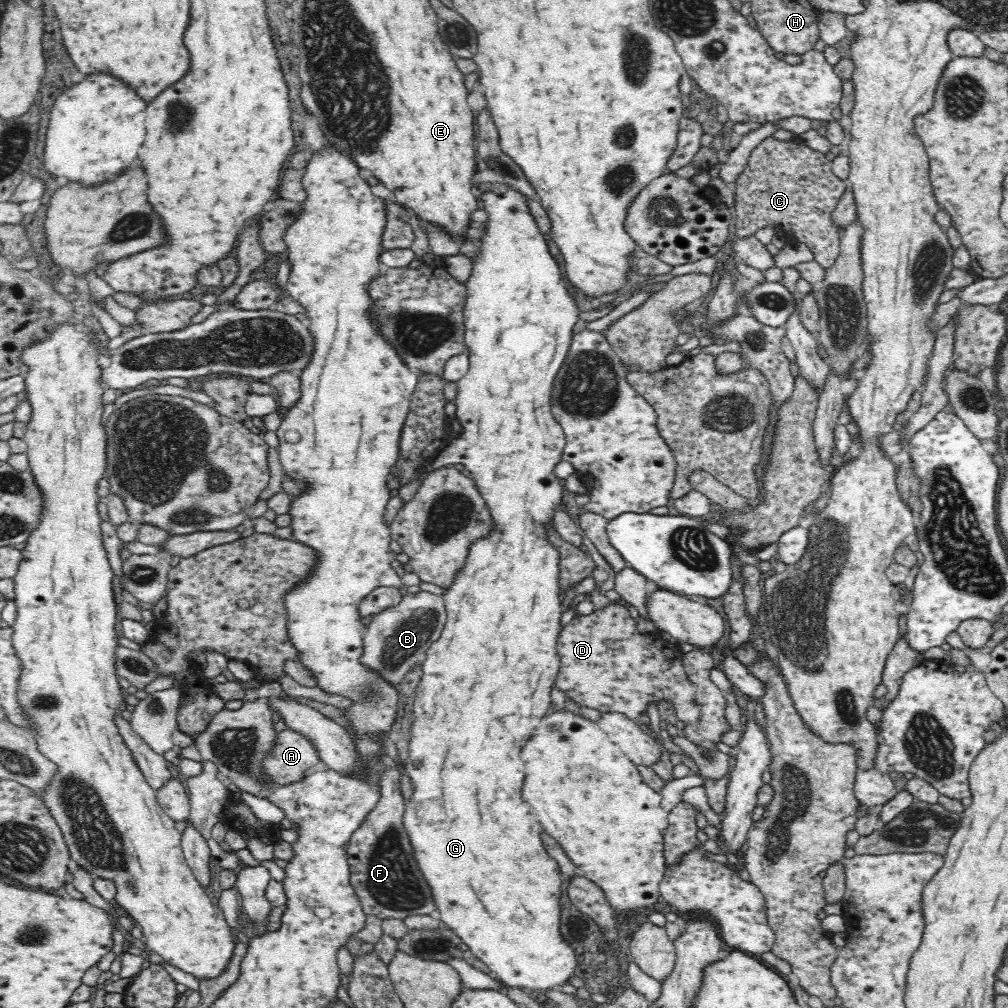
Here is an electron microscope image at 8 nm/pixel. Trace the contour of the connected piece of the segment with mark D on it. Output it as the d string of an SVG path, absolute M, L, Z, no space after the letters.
M608 604L586 616L576 614L569 624L562 627L557 652L561 665L555 686L581 706L594 708L601 713L620 713L636 721L641 714L647 712L650 703L668 700L678 720L685 724L699 725L701 704L696 703L696 686L685 671L682 653L666 647L656 633L639 632L636 620L624 605Z

